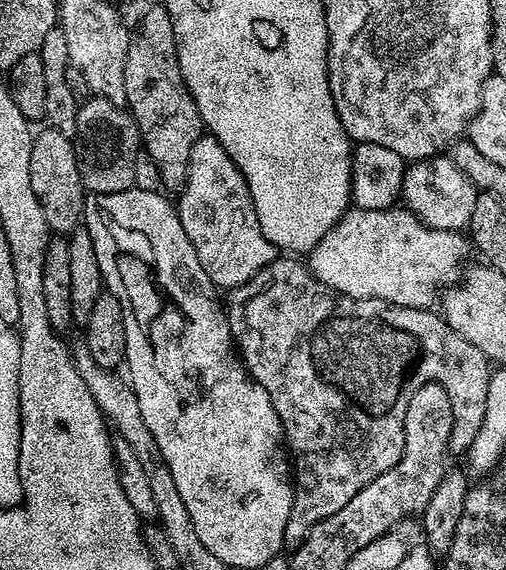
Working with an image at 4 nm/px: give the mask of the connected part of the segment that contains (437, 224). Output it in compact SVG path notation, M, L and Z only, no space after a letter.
M444 154L433 156L430 160L417 160L404 169L403 207L413 212L426 226L434 230L458 232L467 229L470 214L474 214L474 202L478 190L466 178L458 166Z

